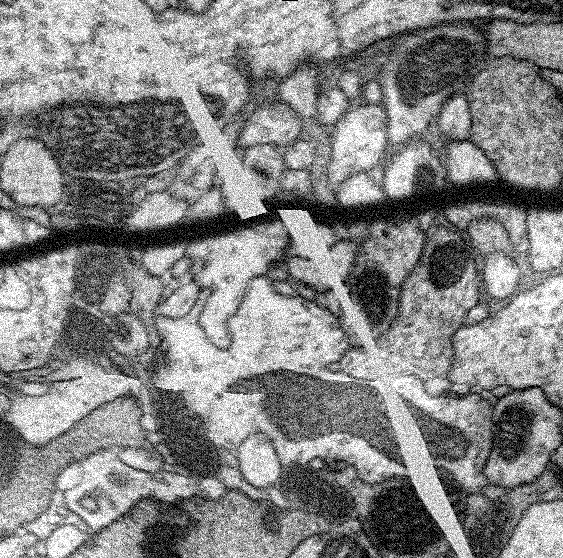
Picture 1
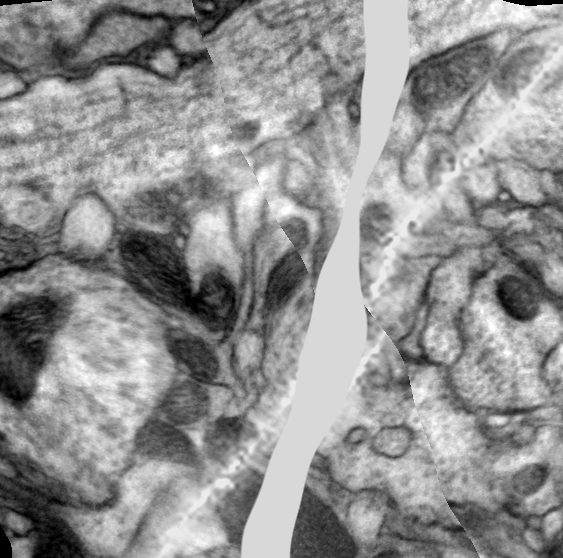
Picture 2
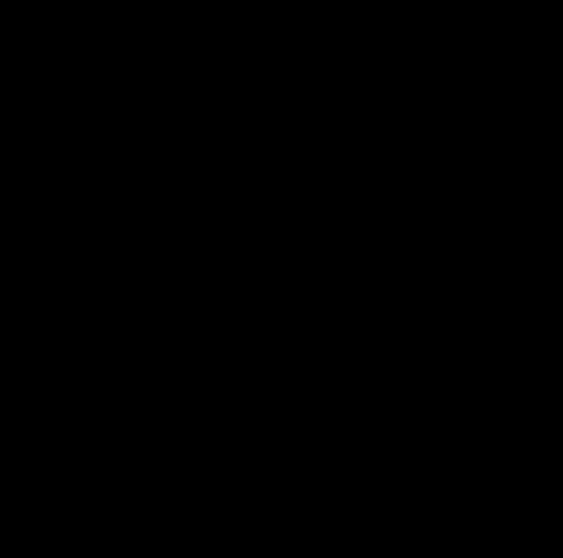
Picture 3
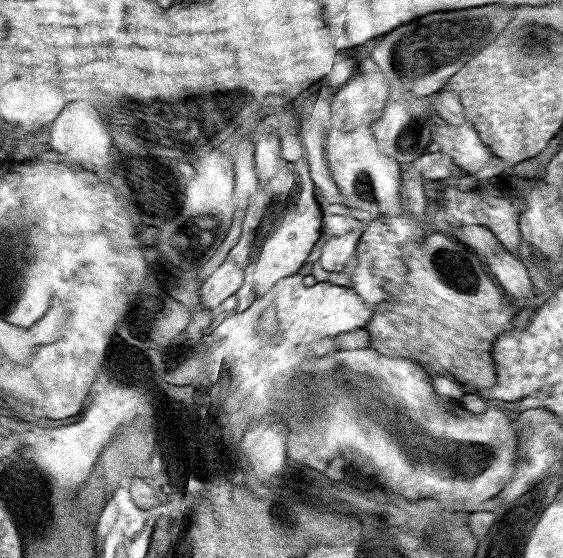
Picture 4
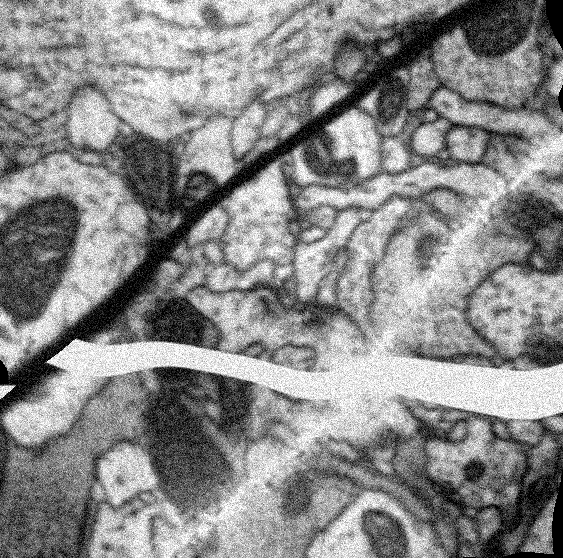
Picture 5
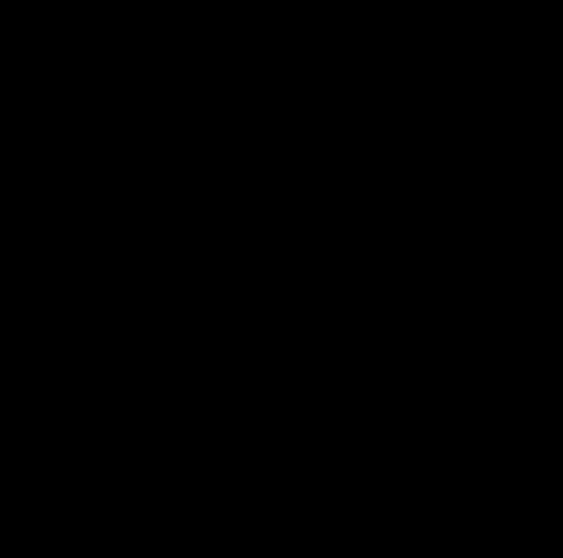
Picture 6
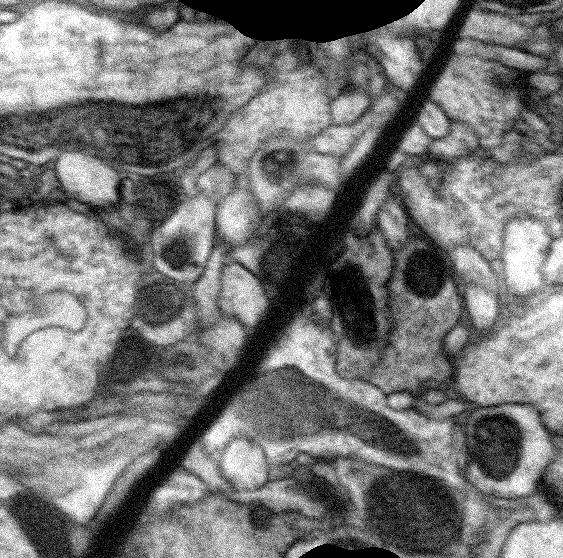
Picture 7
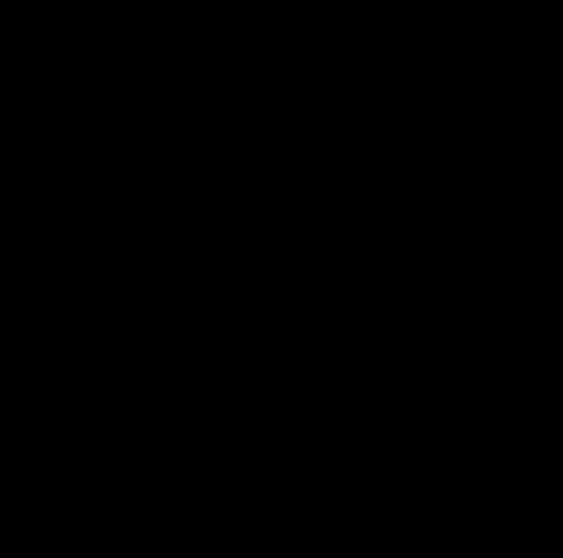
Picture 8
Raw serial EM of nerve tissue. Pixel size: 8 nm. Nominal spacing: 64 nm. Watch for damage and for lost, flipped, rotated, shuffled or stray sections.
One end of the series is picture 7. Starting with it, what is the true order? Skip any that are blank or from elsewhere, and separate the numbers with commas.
7, 1, 4, 2, 5

